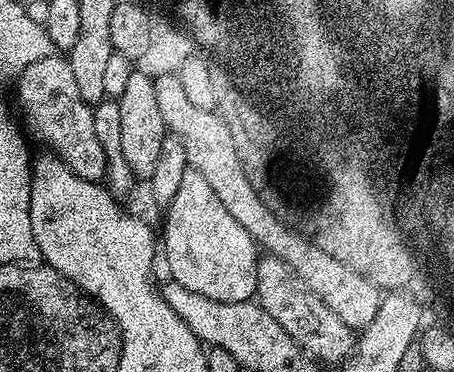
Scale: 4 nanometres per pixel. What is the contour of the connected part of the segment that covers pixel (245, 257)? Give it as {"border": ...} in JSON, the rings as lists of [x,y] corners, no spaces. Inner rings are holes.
{"border":[[[188,167],[185,178],[181,178],[181,187],[171,203],[166,205],[165,212],[167,225],[163,228],[163,236],[161,232],[161,244],[167,247],[167,268],[174,283],[217,302],[245,302],[255,296],[260,257],[255,239],[237,223],[229,210],[225,210],[221,198],[213,192],[213,186],[209,186],[196,168]],[[207,231],[223,231],[239,247],[235,264],[199,264],[203,260],[203,252],[211,252],[215,248],[214,238],[203,233]],[[186,260],[191,264],[183,264]]]}

